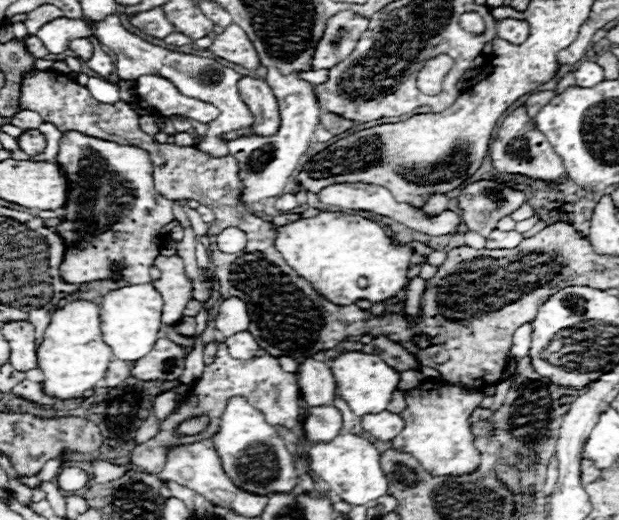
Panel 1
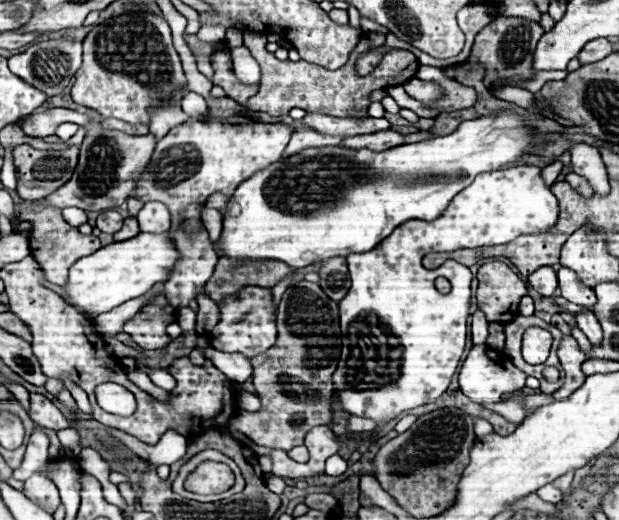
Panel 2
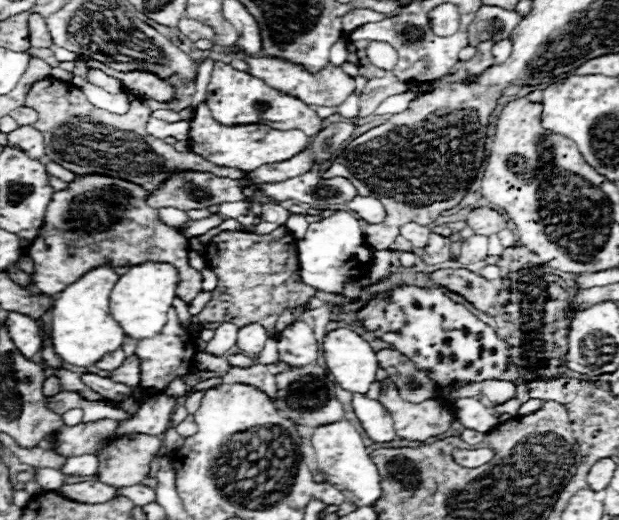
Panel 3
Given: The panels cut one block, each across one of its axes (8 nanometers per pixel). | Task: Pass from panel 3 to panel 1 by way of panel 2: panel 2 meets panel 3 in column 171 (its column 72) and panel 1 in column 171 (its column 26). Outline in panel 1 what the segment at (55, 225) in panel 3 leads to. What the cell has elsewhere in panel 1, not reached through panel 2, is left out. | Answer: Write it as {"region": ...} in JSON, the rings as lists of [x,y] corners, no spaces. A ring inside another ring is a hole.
{"region":[[[64,132],[60,140],[60,152],[56,162],[66,172],[70,182],[68,200],[64,206],[62,222],[56,226],[56,232],[66,244],[66,254],[60,264],[60,276],[68,284],[82,284],[94,280],[108,280],[114,272],[112,262],[120,266],[120,276],[128,284],[150,282],[150,268],[160,256],[166,234],[162,232],[166,224],[174,220],[172,200],[166,200],[156,192],[152,182],[152,166],[148,152],[134,146],[122,146],[106,140],[96,140],[80,132]]]}

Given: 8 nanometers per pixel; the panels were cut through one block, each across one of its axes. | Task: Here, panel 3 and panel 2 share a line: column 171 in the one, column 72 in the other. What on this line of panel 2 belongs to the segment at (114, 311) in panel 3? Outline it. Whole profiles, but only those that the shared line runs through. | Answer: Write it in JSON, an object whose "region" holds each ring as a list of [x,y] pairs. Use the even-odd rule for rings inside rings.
{"region":[[[140,232],[138,236],[114,242],[98,252],[78,260],[68,274],[68,282],[62,286],[62,298],[68,306],[74,306],[86,316],[98,316],[124,304],[126,300],[146,294],[156,282],[164,282],[178,260],[178,250],[170,244],[166,234]]]}

